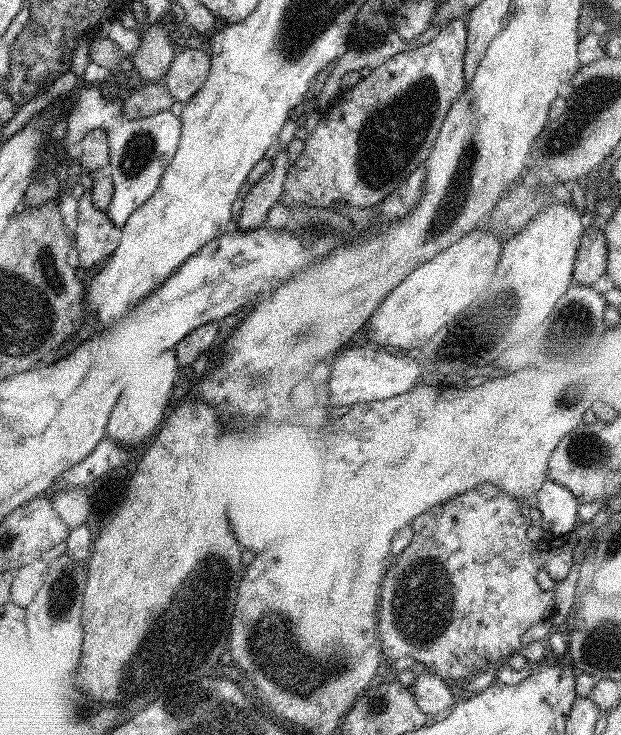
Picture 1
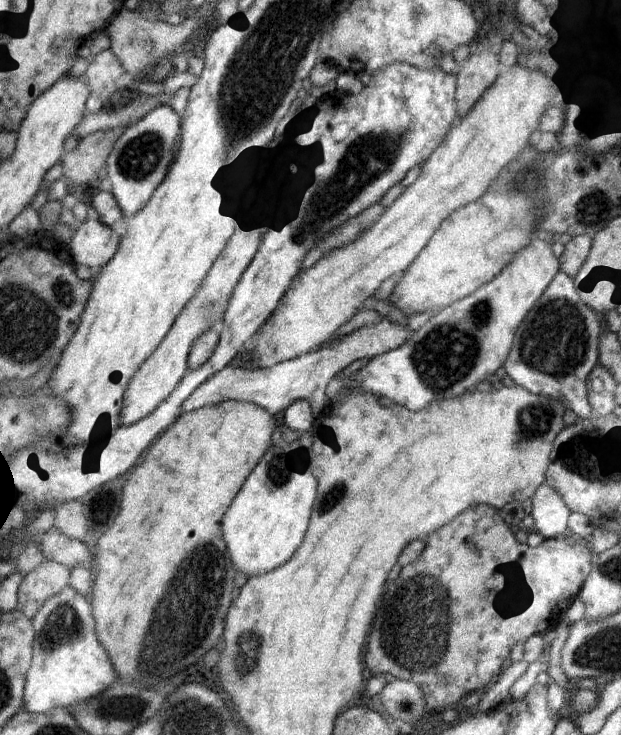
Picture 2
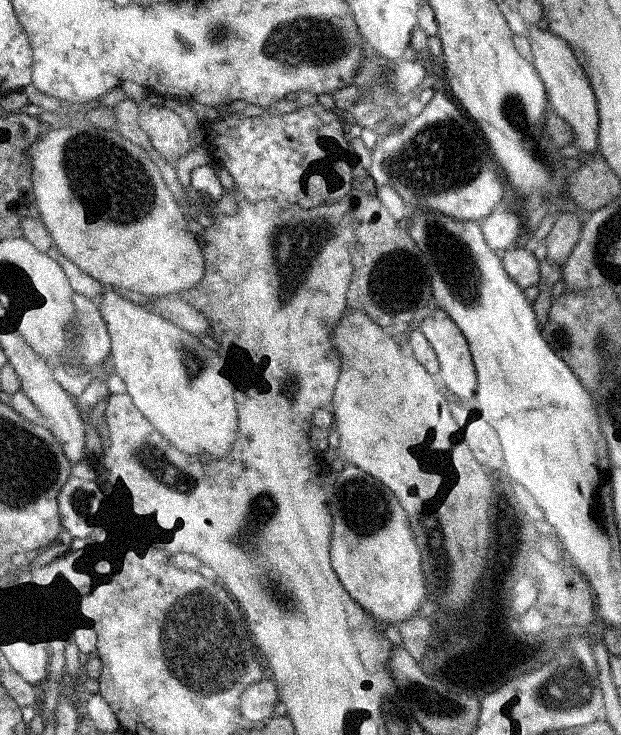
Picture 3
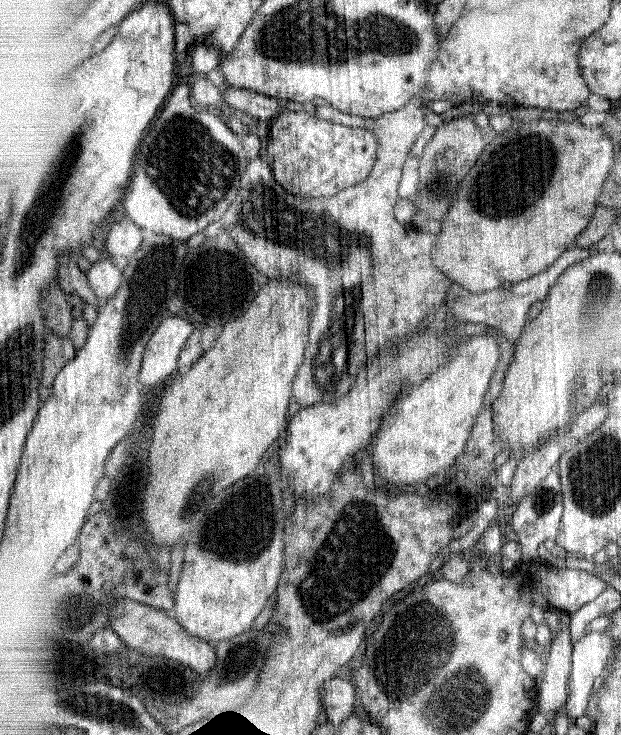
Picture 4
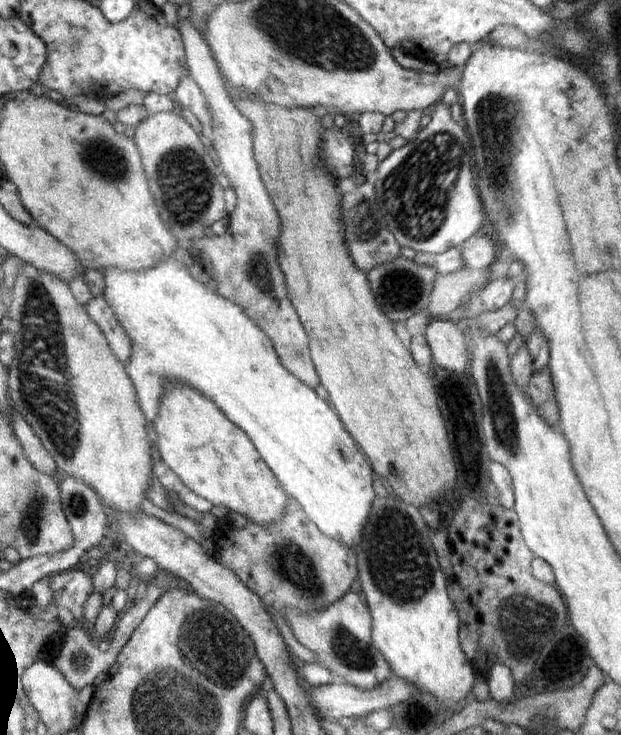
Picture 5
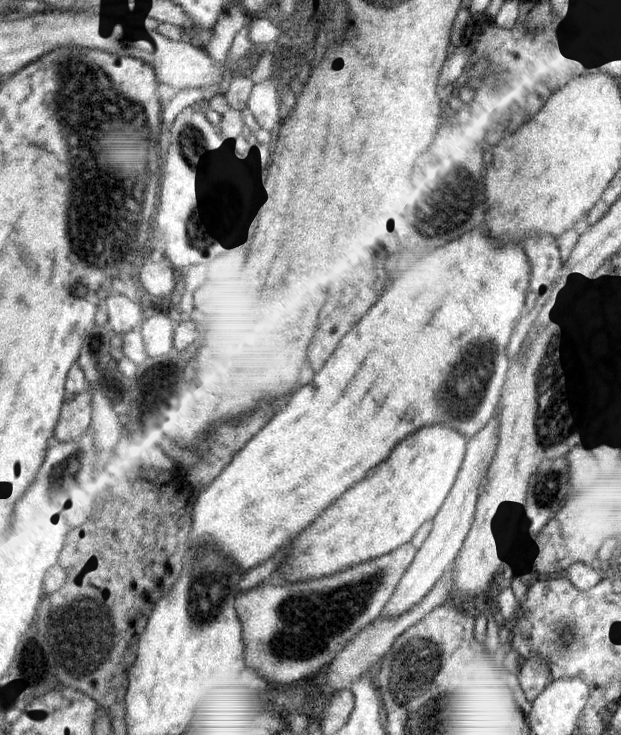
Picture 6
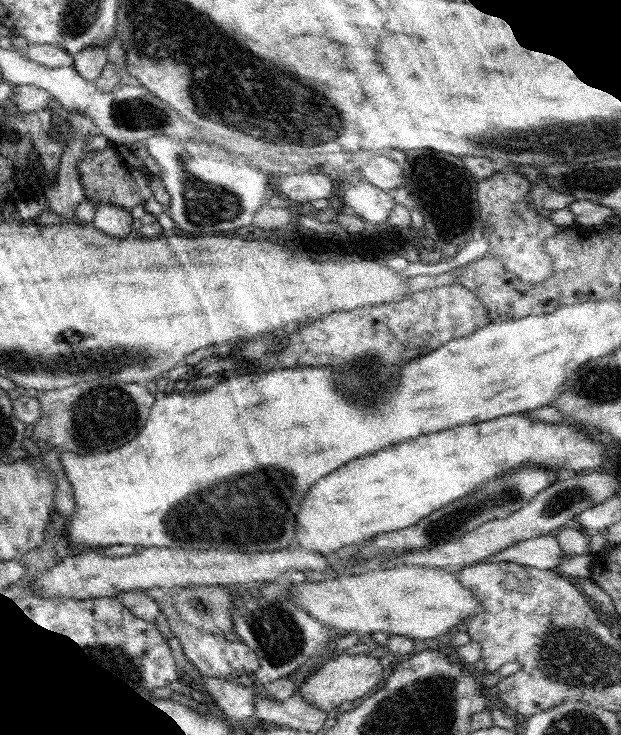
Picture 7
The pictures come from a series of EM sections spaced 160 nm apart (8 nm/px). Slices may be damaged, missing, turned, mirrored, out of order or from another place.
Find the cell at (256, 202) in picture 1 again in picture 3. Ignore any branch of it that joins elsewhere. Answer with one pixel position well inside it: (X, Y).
(457, 369)

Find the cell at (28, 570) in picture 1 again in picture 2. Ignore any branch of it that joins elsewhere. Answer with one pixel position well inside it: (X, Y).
(48, 578)

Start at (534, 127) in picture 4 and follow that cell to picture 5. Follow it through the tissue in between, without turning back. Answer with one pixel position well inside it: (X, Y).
(83, 182)

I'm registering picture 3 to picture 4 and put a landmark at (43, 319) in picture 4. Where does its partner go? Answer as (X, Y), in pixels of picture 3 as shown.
(577, 319)

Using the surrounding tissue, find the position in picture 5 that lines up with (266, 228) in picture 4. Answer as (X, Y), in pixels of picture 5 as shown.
(351, 234)

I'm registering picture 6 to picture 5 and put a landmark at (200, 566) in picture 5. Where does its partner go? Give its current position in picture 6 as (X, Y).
(433, 580)

